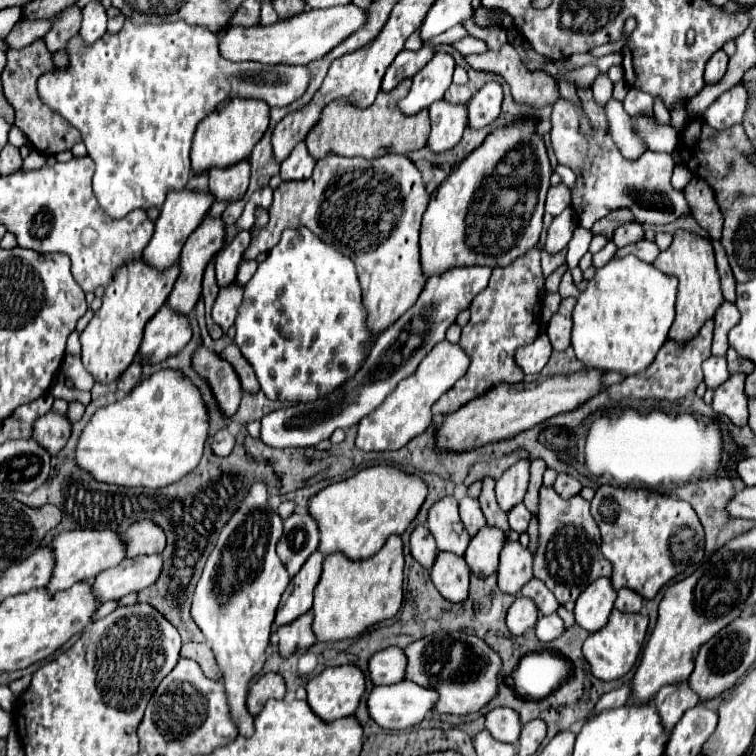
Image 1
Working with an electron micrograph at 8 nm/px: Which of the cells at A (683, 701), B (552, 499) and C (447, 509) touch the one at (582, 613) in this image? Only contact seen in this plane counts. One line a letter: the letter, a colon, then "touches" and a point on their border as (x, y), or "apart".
A: apart
B: touches (588, 584)
C: apart

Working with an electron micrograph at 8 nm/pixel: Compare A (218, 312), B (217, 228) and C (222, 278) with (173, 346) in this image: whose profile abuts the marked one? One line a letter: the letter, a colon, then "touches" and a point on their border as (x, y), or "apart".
A: apart
B: touches (177, 311)
C: apart

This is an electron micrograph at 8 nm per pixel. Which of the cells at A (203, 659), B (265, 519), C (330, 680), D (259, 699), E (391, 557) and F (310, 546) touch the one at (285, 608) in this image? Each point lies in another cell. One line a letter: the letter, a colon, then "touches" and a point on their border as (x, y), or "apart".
A: apart
B: touches (279, 603)
C: apart
D: apart
E: touches (317, 583)
F: touches (303, 563)

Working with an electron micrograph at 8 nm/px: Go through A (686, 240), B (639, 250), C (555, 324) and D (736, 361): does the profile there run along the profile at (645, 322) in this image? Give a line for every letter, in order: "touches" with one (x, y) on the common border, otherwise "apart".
A: touches (676, 294)
B: touches (635, 256)
C: touches (570, 323)
D: apart

